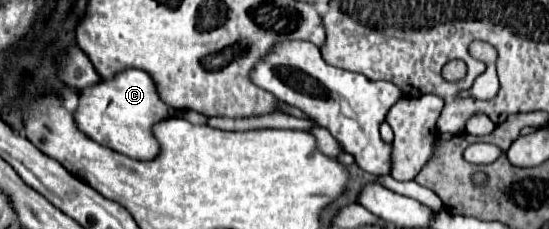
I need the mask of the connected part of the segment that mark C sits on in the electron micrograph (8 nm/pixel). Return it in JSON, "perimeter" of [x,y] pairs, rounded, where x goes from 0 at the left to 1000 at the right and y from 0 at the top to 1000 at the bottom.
{"perimeter":[[[230,301],[204,345],[189,345],[168,389],[146,406],[146,459],[138,476],[138,546],[182,633],[233,677],[255,703],[277,703],[291,677],[291,624],[284,616],[277,555],[317,502],[317,476],[302,459],[288,406],[288,380],[266,310]]]}

